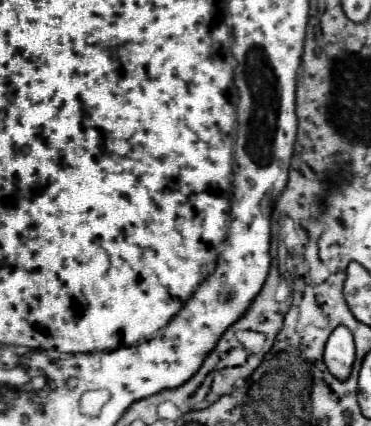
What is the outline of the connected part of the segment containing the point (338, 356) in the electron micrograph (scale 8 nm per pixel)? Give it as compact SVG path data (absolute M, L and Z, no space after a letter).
M337 327L331 333L331 337L325 345L323 361L335 379L345 381L351 375L353 361L355 361L355 343L353 343L353 335L347 327Z

